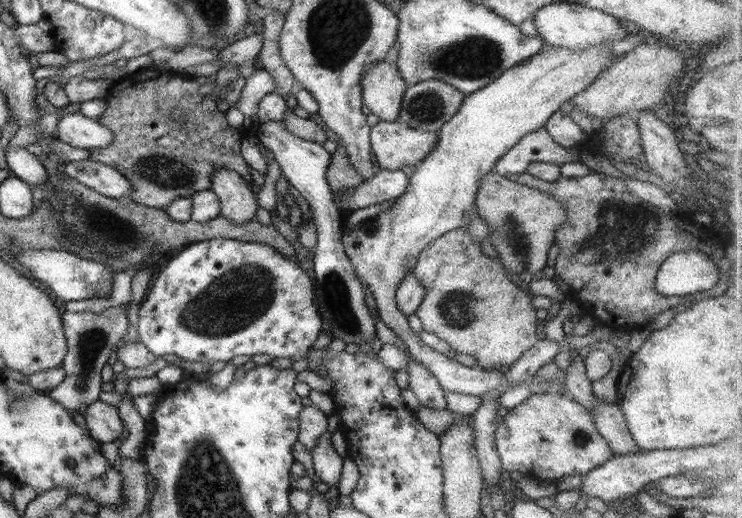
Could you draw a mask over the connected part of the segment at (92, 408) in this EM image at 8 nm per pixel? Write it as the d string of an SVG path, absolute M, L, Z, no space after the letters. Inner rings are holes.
M96 401L86 407L82 414L91 437L102 444L112 442L122 435L124 423L119 413L116 407Z

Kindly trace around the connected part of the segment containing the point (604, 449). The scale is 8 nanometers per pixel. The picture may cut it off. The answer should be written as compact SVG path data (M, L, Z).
M533 394L516 408L509 409L508 414L500 420L500 425L497 427L495 443L502 469L543 480L570 479L576 475L586 476L588 472L606 464L614 457L613 450L594 426L591 415L582 404L575 402L568 395Z

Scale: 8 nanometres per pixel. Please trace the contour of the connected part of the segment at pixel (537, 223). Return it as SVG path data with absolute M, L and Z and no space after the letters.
M492 170L480 181L474 207L491 228L491 244L506 269L533 275L549 271L546 265L548 250L555 242L556 229L567 219L564 205L541 190L512 182Z

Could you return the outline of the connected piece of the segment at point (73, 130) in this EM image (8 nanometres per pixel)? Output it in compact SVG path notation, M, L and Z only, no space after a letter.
M80 111L63 114L57 125L54 136L74 148L102 148L108 146L113 139L108 128L97 119L84 116Z

